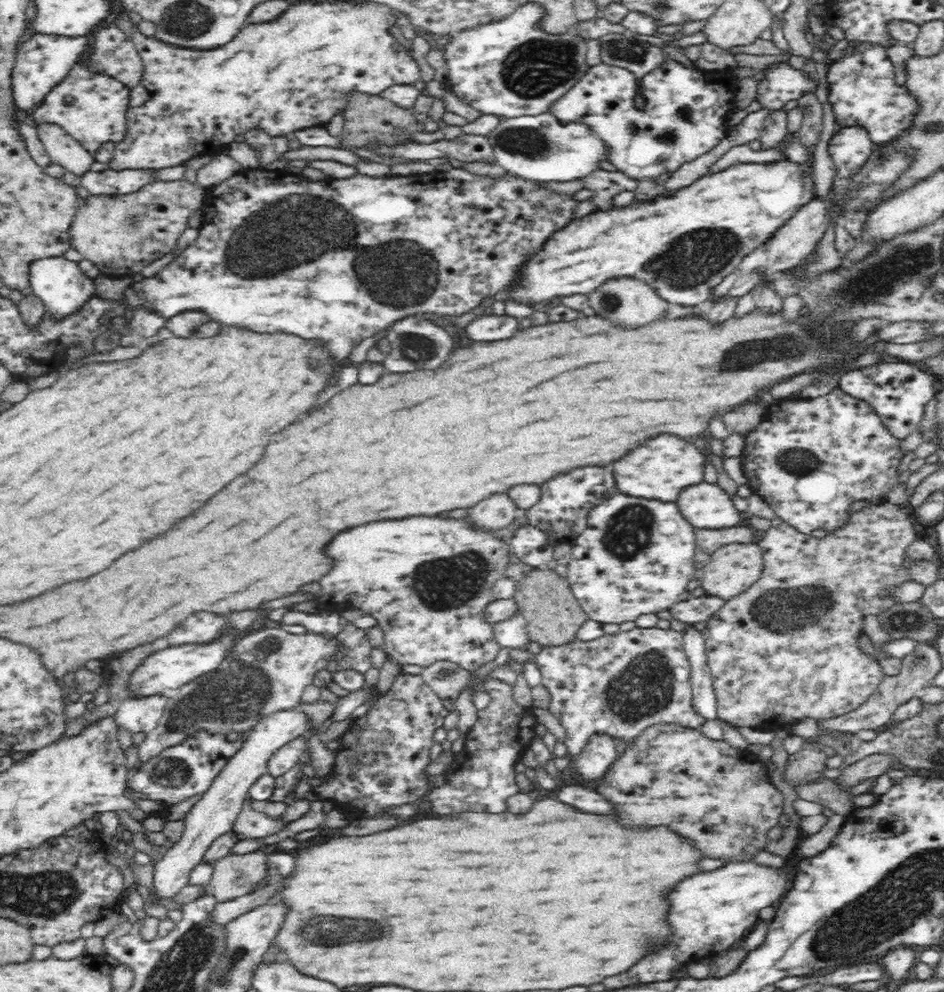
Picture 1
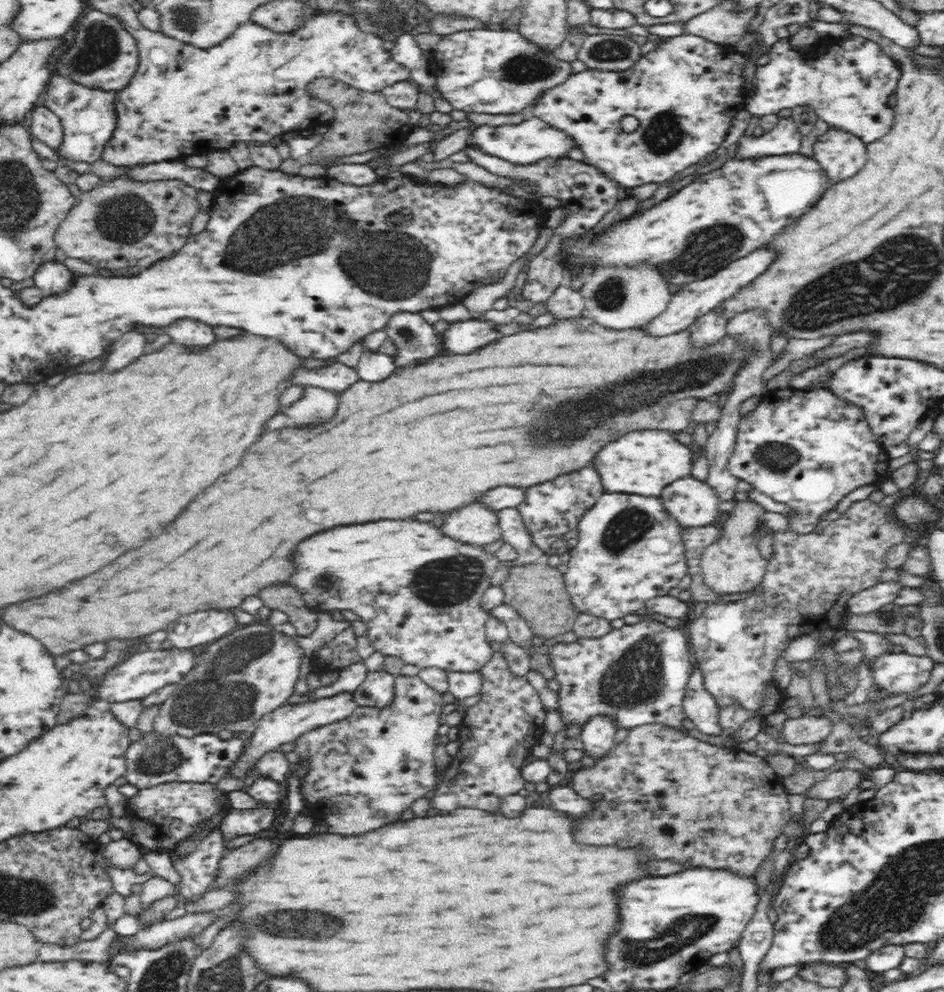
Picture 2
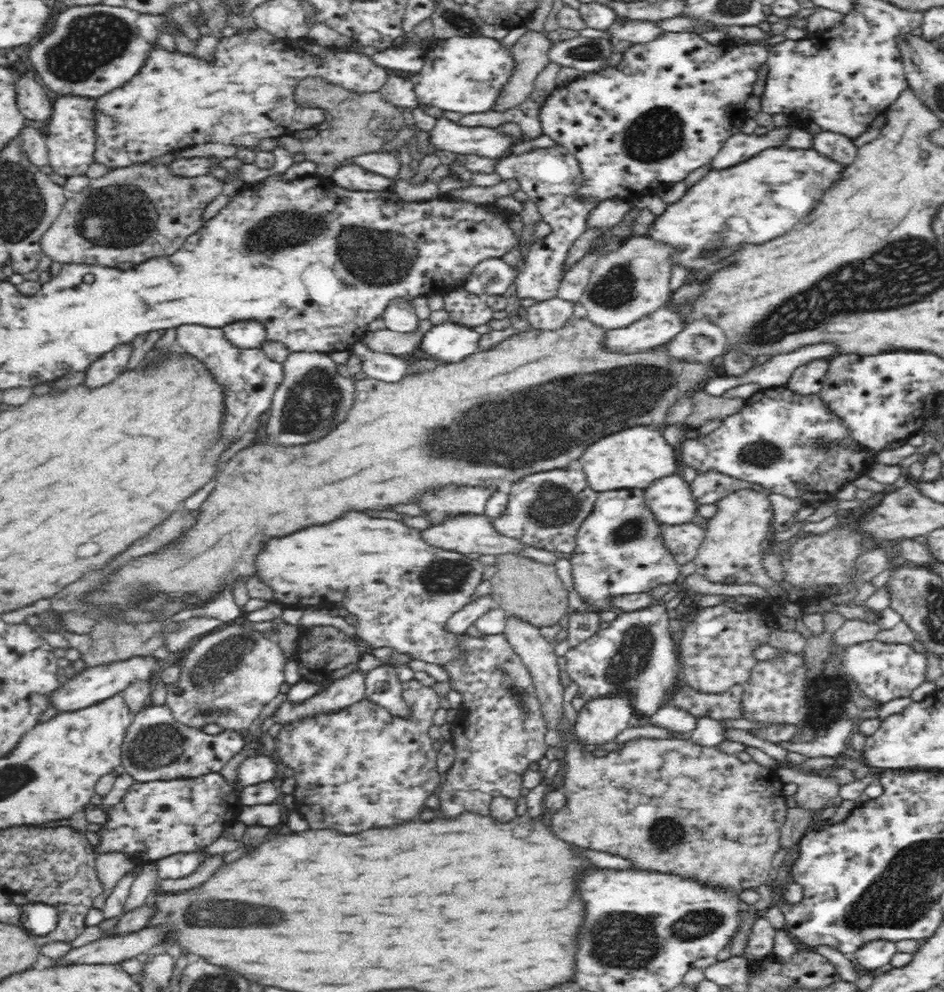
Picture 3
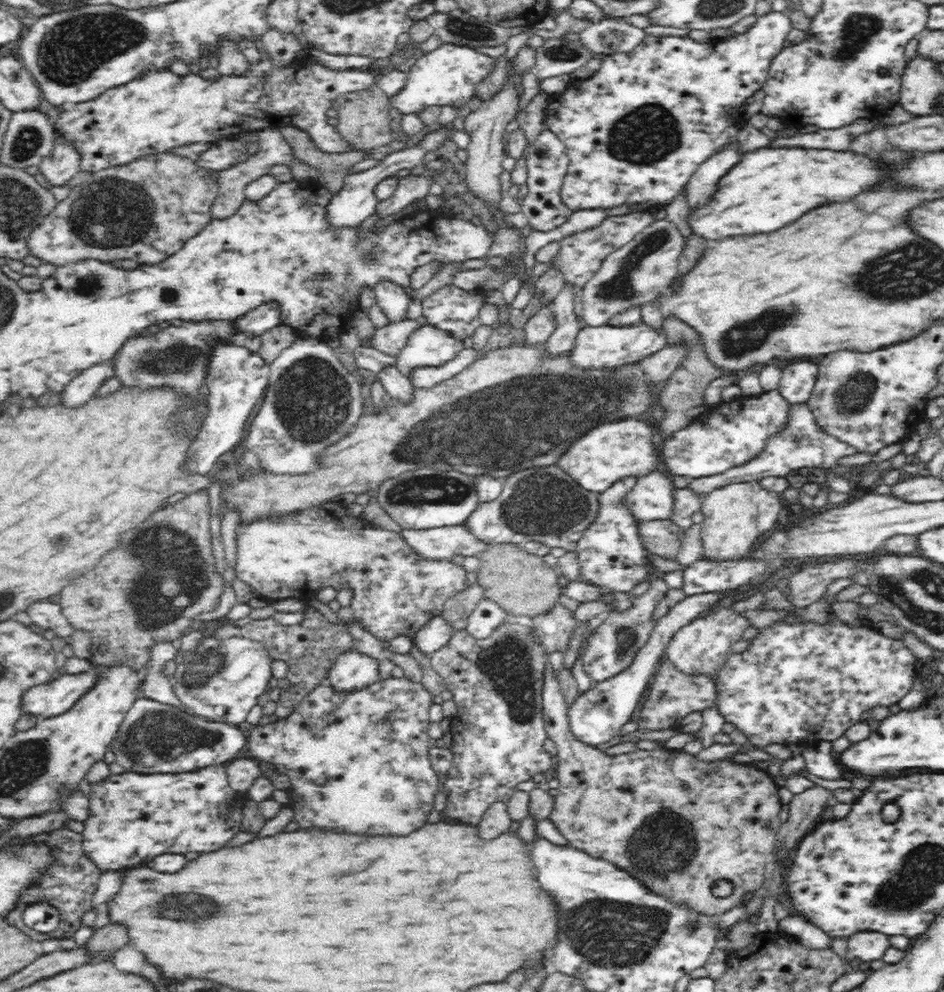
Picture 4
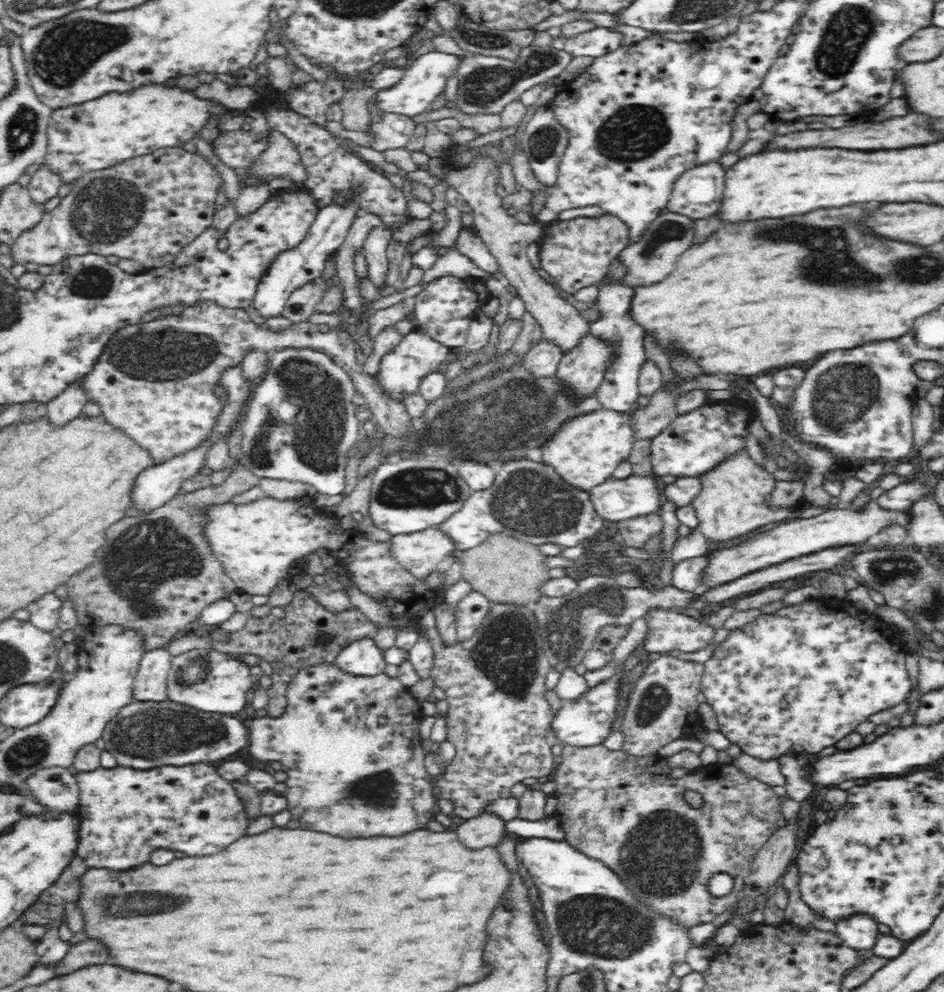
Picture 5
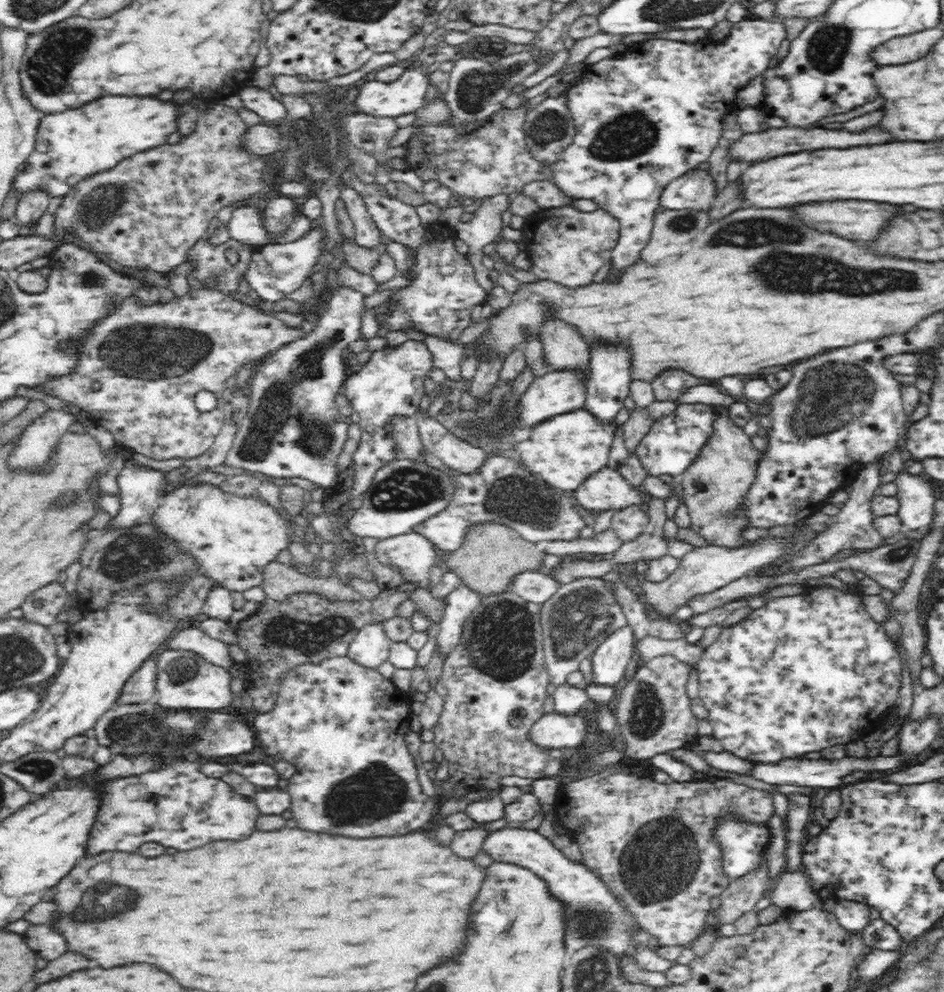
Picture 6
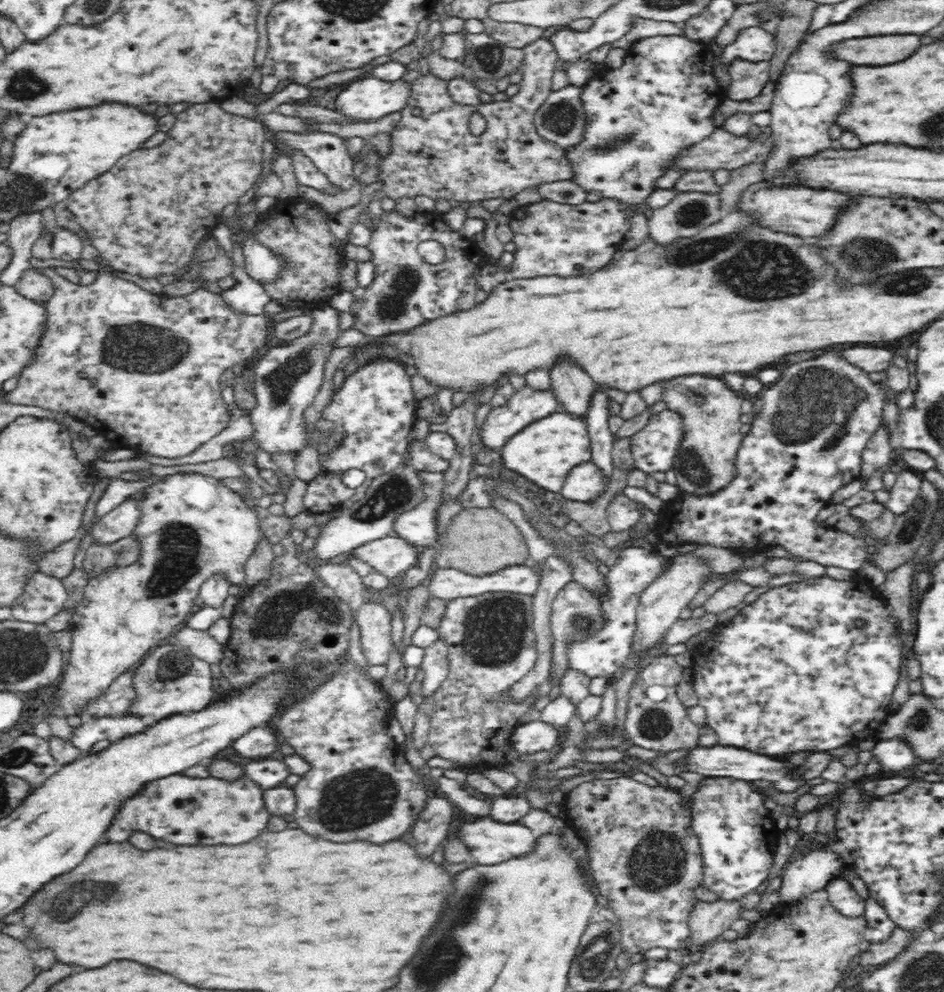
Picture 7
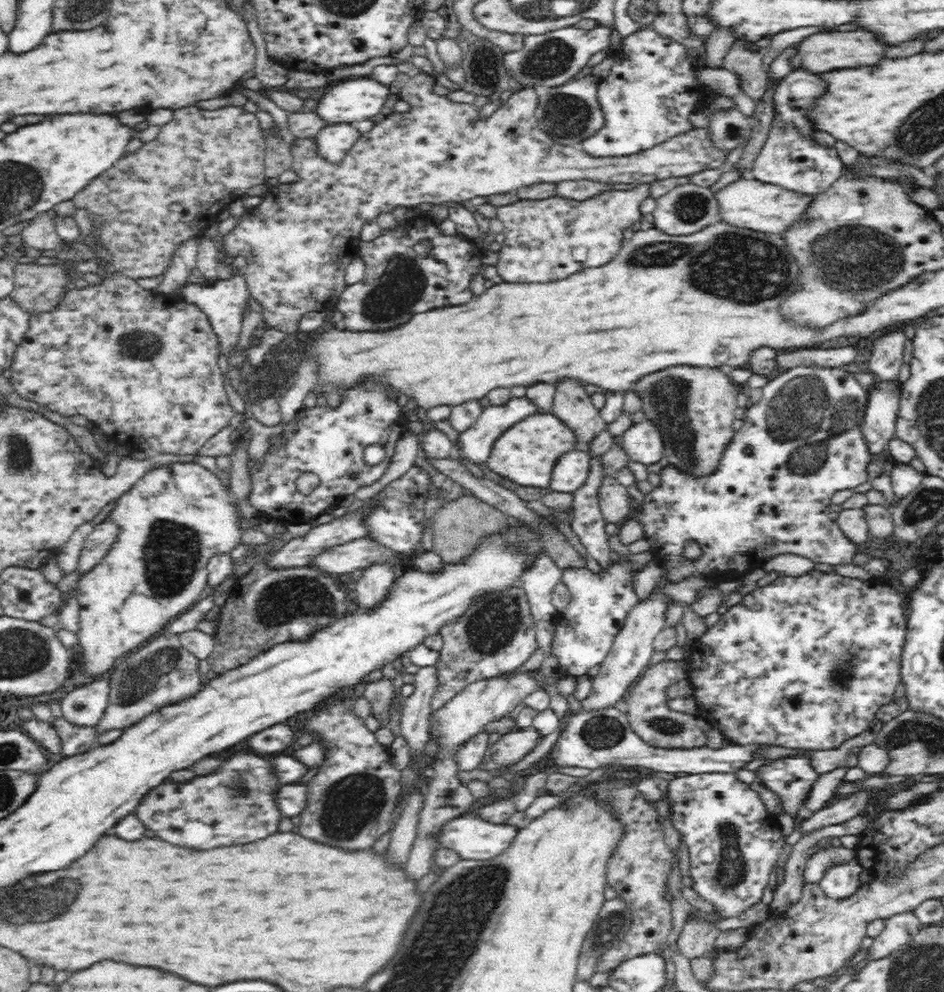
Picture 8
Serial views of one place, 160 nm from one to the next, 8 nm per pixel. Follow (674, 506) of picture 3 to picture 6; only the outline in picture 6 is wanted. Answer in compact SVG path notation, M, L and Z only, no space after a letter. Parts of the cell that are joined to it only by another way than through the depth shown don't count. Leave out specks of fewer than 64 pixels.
M609 466L590 476L575 492L576 499L590 512L623 511L624 508L646 507L649 495L626 482L620 472Z

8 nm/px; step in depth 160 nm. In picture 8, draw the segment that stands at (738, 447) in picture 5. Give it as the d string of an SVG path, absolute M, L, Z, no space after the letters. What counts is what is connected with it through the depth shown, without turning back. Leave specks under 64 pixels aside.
M650 419L634 423L622 434L622 447L628 456L638 464L656 464L664 458L664 435L659 425Z

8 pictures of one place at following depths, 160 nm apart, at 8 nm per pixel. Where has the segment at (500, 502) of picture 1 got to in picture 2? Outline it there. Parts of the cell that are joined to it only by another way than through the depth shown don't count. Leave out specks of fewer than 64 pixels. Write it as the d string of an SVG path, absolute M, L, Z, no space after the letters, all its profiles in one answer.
M482 501L446 513L442 529L456 540L478 546L502 539L499 512Z

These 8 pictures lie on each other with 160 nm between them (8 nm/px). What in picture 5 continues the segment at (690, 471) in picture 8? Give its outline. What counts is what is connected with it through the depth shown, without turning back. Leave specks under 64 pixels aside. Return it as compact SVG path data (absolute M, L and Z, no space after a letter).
M746 450L732 456L700 478L704 482L704 489L691 504L699 522L696 529L710 542L732 542L772 522L780 522L786 518L799 519L804 510L813 506L805 496L788 506L768 503L768 498L776 489L777 480L764 467L754 463Z

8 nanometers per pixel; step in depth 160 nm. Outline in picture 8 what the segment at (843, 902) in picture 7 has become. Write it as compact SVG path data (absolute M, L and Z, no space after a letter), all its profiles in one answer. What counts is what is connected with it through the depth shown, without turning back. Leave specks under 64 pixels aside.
M852 860L848 864L830 868L824 874L824 878L820 880L819 885L829 899L848 900L856 894L856 890L861 886L859 879L861 873L860 865L856 860Z

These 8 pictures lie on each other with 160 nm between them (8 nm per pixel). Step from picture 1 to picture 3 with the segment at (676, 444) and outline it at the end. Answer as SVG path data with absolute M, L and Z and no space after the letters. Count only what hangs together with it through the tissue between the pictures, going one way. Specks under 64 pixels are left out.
M628 428L618 432L616 436L608 436L580 458L582 469L586 473L587 482L593 490L603 493L621 489L638 489L646 491L658 478L666 478L678 472L676 450L666 442L659 428Z

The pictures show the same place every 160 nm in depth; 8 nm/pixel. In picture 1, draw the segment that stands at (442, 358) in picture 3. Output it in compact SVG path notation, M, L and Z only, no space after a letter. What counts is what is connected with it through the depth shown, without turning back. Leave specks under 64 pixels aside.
M478 316L478 320L470 322L466 328L472 340L508 340L520 330L520 320L516 316Z

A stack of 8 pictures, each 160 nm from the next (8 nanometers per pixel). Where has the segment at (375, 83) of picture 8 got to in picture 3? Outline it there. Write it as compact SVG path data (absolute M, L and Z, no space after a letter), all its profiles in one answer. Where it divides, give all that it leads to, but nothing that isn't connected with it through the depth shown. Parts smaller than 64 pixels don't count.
M487 36L444 39L434 49L428 50L424 58L427 65L420 74L408 77L414 85L420 106L432 105L465 115L494 111L516 70L511 48L506 48L500 39Z

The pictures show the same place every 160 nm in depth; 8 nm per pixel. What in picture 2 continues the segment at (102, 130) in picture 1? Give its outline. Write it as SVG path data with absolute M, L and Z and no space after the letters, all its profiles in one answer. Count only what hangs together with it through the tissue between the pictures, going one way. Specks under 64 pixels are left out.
M55 74L42 95L41 104L52 111L62 123L64 144L56 152L66 160L87 163L100 160L108 140L119 127L119 115L116 112L116 100L119 91L109 91L96 86L85 85L72 80L71 76Z

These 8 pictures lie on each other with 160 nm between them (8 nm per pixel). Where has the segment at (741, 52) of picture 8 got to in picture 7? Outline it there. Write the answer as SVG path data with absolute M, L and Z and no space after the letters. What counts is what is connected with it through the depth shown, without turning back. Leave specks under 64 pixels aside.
M734 60L731 68L728 68L731 76L731 86L728 88L728 96L734 102L742 102L760 96L762 87L769 79L769 62L742 63Z

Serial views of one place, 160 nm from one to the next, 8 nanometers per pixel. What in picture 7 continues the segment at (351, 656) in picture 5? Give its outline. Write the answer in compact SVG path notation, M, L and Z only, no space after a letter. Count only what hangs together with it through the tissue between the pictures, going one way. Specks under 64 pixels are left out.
M364 602L356 611L360 646L368 666L386 665L392 652L391 615L384 604Z

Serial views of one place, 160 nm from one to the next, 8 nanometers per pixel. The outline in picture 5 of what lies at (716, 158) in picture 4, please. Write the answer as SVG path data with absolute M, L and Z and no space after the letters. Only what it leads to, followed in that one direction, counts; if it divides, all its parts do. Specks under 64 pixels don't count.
M712 161L684 172L674 184L667 206L669 213L686 216L692 221L715 214L723 200L726 171L720 162Z

